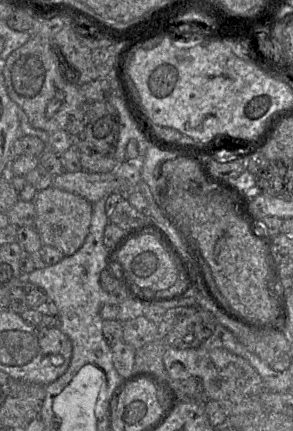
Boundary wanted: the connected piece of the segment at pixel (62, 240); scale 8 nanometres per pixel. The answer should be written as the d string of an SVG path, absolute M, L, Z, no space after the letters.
M53 186L37 191L31 201L35 207L34 228L43 245L52 246L65 256L74 254L85 242L92 219L92 203L85 198Z

